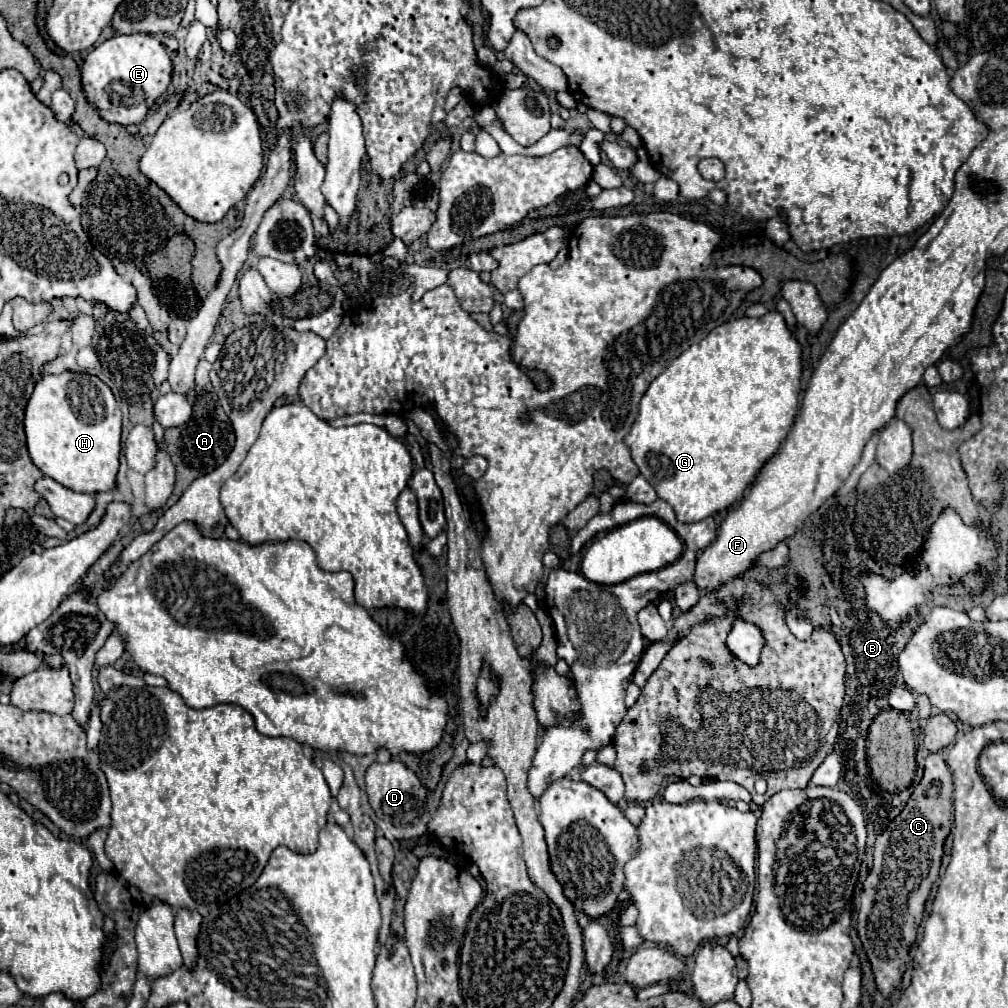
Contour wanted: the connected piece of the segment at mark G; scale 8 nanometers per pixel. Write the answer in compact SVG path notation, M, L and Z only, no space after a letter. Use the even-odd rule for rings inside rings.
M768 311L764 317L760 319L750 319L750 317L742 317L742 319L734 319L728 323L718 325L716 329L712 329L708 333L706 339L702 339L698 345L692 345L690 349L686 349L682 355L678 355L666 369L664 373L660 373L650 387L646 389L646 393L642 395L640 407L638 407L638 417L632 423L628 435L624 437L626 447L632 453L632 459L638 463L640 473L644 475L644 479L648 479L648 483L652 483L654 491L658 493L660 499L664 499L666 503L672 505L676 519L682 523L696 523L702 521L718 511L728 509L732 503L736 503L738 499L742 499L744 489L754 481L756 473L760 471L760 467L776 453L780 441L786 437L786 433L790 431L796 411L798 411L798 397L800 397L800 375L802 375L802 361L800 361L800 345L794 339L794 335L790 333L790 329L786 327L784 317L778 311Z

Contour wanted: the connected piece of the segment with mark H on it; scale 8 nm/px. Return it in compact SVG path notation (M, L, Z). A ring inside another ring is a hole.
M60 373L60 375L42 375L36 383L34 393L26 407L24 419L26 445L34 465L48 477L64 483L64 487L80 493L104 493L116 487L116 475L120 467L120 449L122 449L122 413L110 391L98 377L86 373Z

